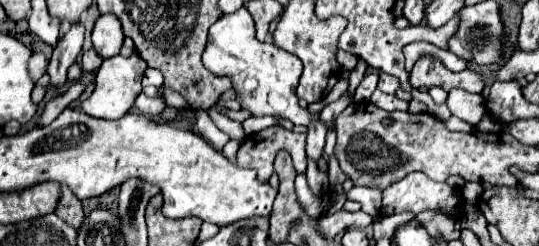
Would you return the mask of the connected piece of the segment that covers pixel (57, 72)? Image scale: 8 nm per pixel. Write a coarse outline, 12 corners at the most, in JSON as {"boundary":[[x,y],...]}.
{"boundary":[[84,26],[62,36],[48,64],[50,86],[62,92],[76,62]]}

